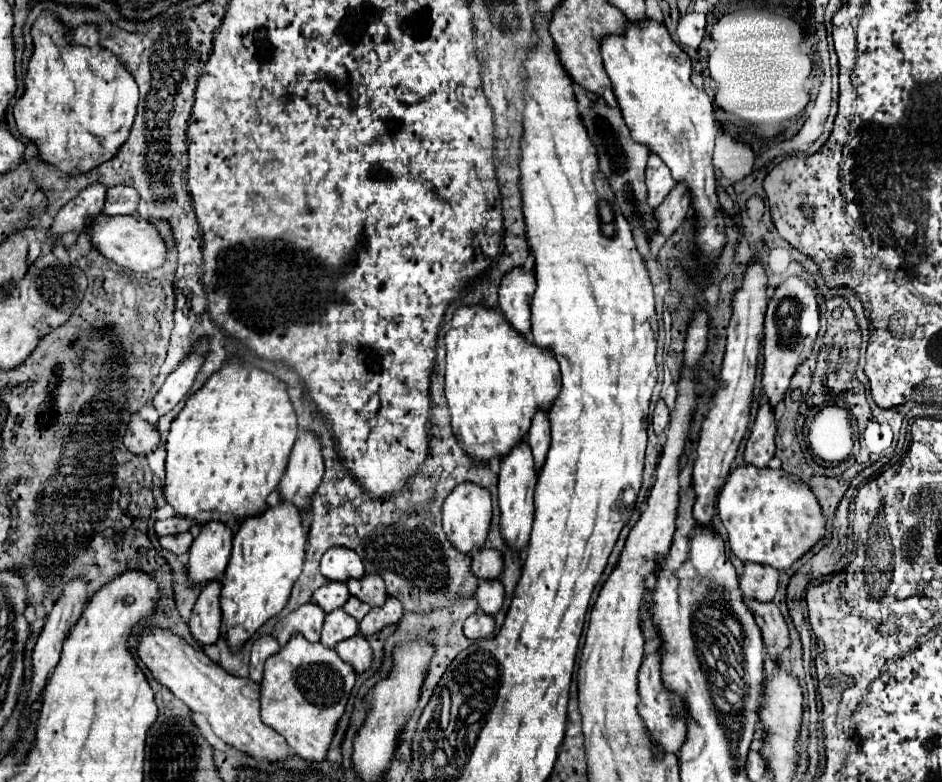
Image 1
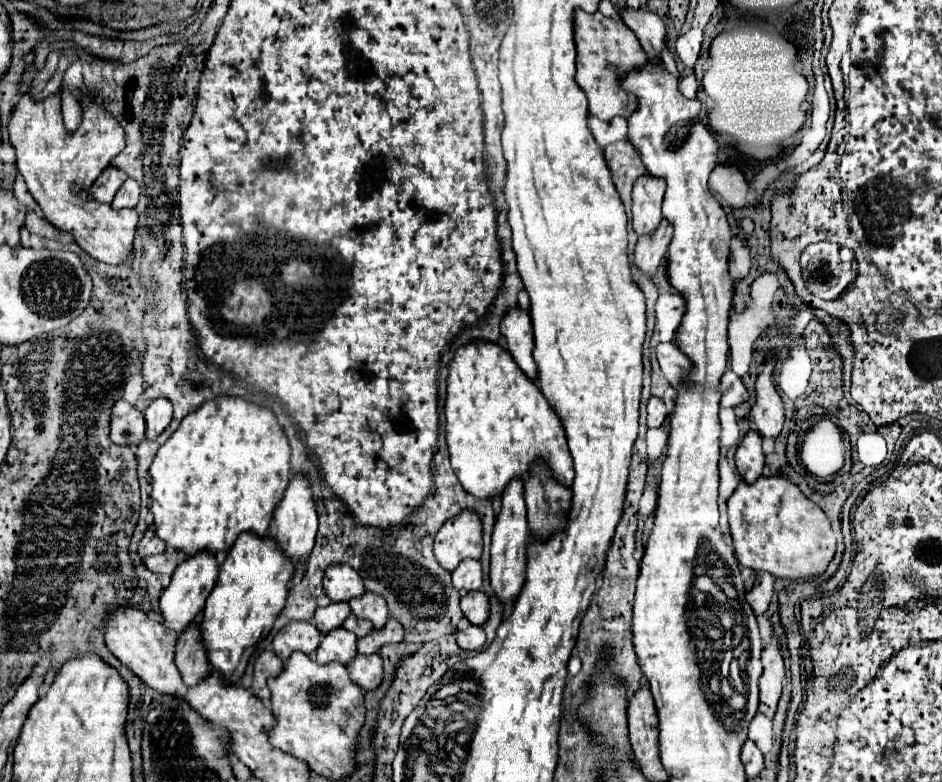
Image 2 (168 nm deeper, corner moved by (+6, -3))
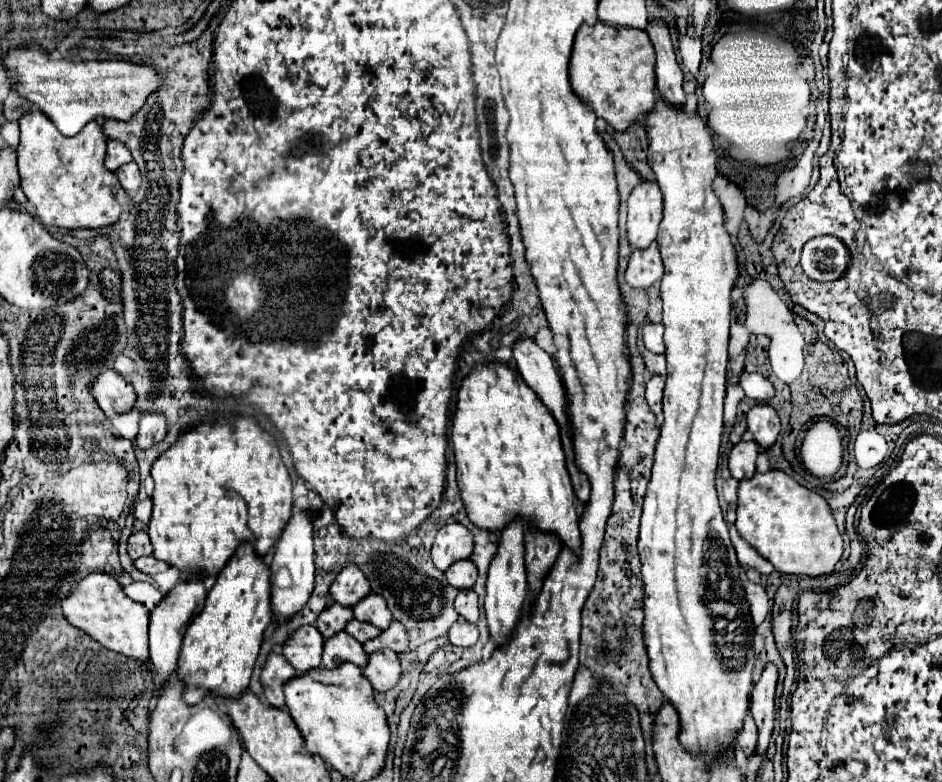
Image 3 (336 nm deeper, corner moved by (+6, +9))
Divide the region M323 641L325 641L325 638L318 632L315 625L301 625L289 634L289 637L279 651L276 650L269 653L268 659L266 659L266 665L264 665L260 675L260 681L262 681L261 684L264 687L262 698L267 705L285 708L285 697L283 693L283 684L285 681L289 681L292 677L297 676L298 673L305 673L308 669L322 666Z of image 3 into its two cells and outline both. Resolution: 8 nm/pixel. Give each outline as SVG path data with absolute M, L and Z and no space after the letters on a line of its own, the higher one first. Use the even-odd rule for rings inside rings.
M301 625L289 634L279 651L301 674L308 669L322 666L323 641L325 638L318 632L315 625Z
M280 651L269 653L260 675L260 681L264 687L263 701L272 707L285 708L283 684L297 674L296 669L286 661Z

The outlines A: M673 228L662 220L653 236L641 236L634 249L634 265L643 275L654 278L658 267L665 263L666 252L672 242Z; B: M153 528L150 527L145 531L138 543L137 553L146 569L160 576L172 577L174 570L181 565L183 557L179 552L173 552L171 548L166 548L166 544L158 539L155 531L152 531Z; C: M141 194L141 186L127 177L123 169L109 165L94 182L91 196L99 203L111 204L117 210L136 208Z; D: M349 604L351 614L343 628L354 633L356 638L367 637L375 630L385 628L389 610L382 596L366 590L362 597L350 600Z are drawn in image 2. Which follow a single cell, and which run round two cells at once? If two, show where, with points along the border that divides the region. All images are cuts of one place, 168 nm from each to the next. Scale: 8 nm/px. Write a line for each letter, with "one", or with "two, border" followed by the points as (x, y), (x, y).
A: one
B: two, border (167, 548), (162, 552), (146, 555), (141, 558)
C: two, border (129, 178), (116, 191), (111, 204)
D: two, border (351, 614), (353, 613), (359, 619), (368, 620), (374, 630)

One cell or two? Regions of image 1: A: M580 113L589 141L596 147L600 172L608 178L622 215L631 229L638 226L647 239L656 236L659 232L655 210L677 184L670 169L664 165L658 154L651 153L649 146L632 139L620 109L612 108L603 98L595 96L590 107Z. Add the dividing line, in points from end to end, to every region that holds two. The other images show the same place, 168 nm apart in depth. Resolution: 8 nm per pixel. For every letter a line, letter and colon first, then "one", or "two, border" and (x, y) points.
A: two, border (650, 152), (644, 170), (644, 183), (646, 186), (647, 203), (654, 210)

